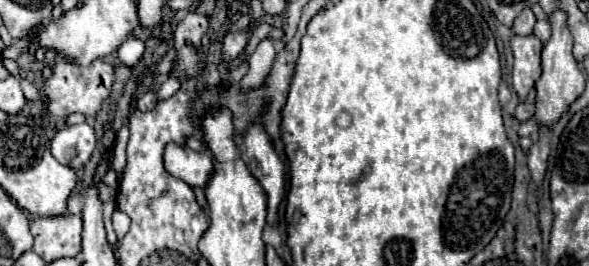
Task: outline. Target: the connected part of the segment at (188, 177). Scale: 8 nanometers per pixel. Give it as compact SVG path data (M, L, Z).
M169 143L165 149L165 169L191 187L205 189L205 181L209 181L209 173L213 173L213 155Z

